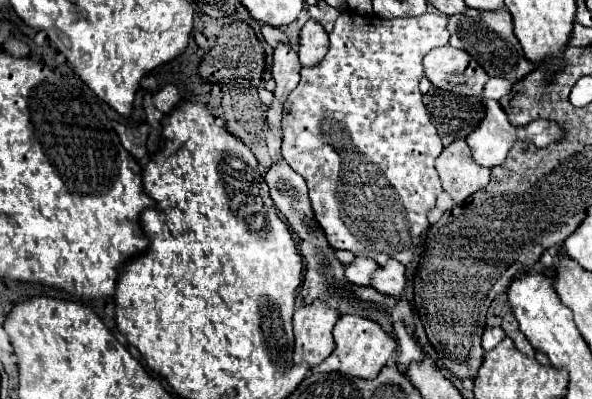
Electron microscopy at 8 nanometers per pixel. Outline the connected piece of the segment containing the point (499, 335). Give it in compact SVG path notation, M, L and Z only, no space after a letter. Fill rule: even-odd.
M487 328L485 334L483 334L483 350L485 350L485 352L493 350L503 338L505 338L503 328Z

